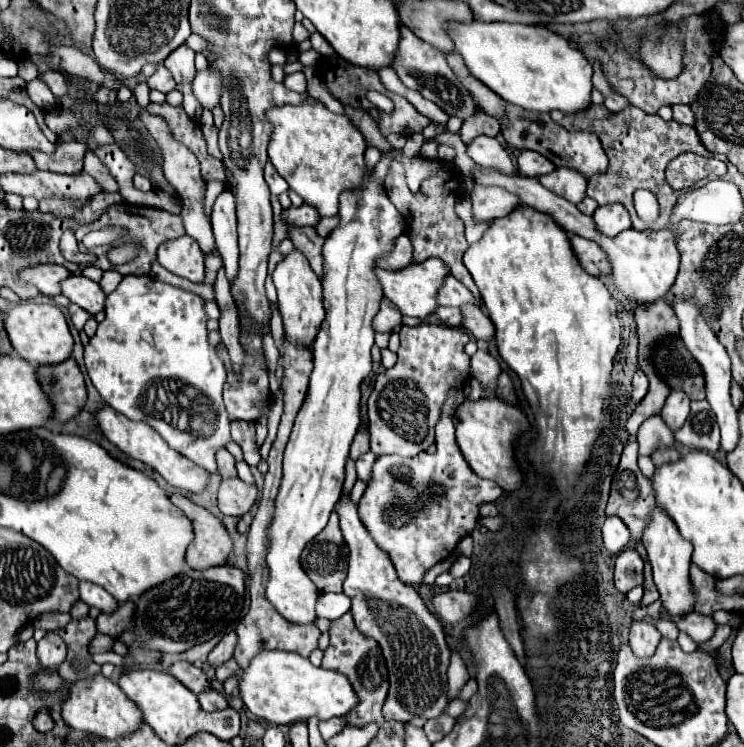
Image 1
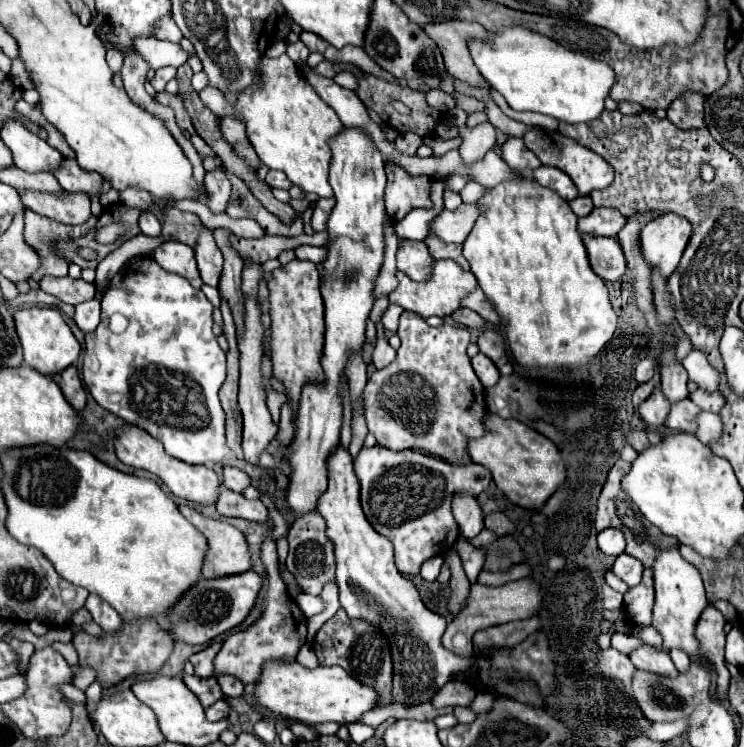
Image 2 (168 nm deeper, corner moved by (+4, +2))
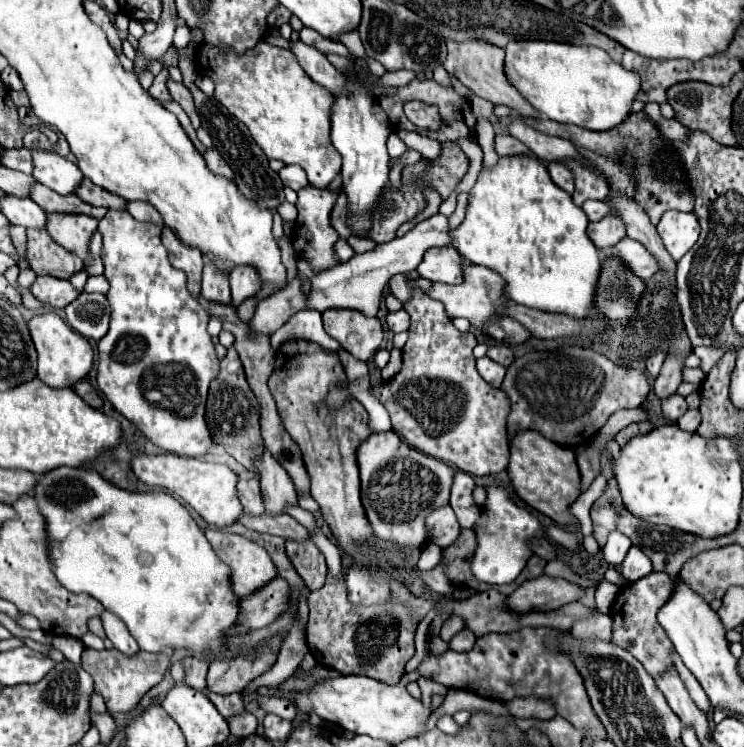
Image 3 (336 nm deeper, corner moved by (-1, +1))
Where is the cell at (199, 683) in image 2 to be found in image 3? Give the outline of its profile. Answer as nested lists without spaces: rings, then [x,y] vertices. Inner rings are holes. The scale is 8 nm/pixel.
[[[209,693],[207,697],[213,701],[213,705],[217,707],[217,711],[229,719],[235,717],[237,713],[245,713],[245,705],[243,705],[243,695],[241,693],[233,693],[233,695],[217,695],[217,693]]]

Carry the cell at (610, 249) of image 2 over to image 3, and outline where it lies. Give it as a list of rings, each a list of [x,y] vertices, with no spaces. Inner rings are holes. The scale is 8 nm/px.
[[[629,237],[621,239],[615,247],[605,249],[605,255],[617,255],[631,267],[635,275],[639,275],[645,281],[659,271],[659,265],[657,261],[653,261],[653,255],[639,241],[633,241]]]

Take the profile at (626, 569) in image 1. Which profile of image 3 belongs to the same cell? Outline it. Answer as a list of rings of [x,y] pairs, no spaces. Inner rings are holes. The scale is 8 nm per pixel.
[[[631,547],[625,561],[623,561],[623,577],[627,581],[637,581],[641,577],[645,577],[649,571],[653,571],[653,565],[651,565],[651,559],[637,547]]]

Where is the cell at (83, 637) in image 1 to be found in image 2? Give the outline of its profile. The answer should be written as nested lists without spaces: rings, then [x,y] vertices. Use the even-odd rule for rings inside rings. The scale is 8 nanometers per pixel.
[[[74,666],[74,676],[72,676],[72,684],[78,686],[80,690],[86,690],[96,678],[96,672],[94,668],[88,668],[88,666]]]

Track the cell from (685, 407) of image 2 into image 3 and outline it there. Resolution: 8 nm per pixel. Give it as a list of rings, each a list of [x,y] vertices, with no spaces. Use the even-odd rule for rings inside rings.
[[[673,395],[673,397],[667,397],[665,401],[661,401],[663,417],[669,419],[669,421],[677,421],[687,409],[689,409],[689,407],[687,407],[687,401],[685,401],[685,397],[681,397],[681,395]]]

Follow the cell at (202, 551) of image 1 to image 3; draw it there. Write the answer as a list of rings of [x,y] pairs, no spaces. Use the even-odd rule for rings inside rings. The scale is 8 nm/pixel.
[[[209,529],[205,535],[219,559],[231,567],[233,591],[237,595],[247,597],[277,577],[277,567],[273,567],[269,553],[255,541],[217,529]]]

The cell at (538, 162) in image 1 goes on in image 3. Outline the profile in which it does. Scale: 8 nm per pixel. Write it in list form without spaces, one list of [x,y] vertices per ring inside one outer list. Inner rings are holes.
[[[509,133],[495,135],[495,151],[497,151],[497,155],[519,155],[519,153],[529,155],[531,153],[521,141],[511,137]]]

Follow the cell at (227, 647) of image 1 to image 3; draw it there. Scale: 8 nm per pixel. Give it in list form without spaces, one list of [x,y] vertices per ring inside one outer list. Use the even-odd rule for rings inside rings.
[[[185,657],[183,661],[185,661],[183,663],[185,683],[193,689],[205,689],[205,677],[207,677],[209,663],[201,657]]]

